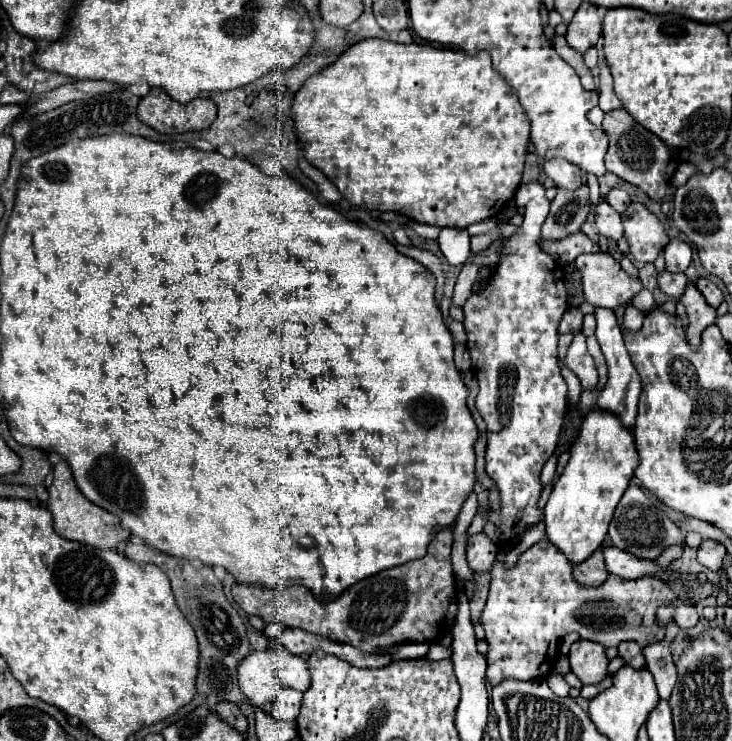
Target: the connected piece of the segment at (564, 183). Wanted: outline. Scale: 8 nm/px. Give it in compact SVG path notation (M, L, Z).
M554 158L554 160L546 160L544 162L544 172L548 178L554 180L556 188L566 188L570 192L578 190L582 186L580 182L580 168L562 160L562 158Z

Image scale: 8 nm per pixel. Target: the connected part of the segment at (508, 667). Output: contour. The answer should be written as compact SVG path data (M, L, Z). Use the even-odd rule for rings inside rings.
M546 538L530 546L526 552L522 552L518 562L510 568L504 562L496 560L490 574L492 574L492 586L490 586L488 602L482 612L480 624L486 630L486 642L488 642L486 680L492 686L500 684L506 678L534 680L534 678L546 676L546 672L550 670L550 660L554 656L554 646L568 632L578 632L582 638L600 642L604 646L618 646L622 640L634 640L640 646L658 642L664 638L664 630L654 624L656 606L660 602L674 600L676 596L670 586L666 586L662 580L654 576L624 580L620 576L610 574L608 580L598 588L580 586L572 578L572 566L566 564L566 556L562 556L562 552L558 552L558 548L554 548L554 544L550 544L550 540Z

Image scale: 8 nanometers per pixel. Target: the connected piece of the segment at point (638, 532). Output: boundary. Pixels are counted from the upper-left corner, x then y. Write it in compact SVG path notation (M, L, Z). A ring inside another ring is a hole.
M630 482L626 494L622 496L622 500L620 500L620 504L618 504L616 512L614 512L614 518L610 522L608 536L612 540L612 546L622 548L624 552L630 552L632 556L638 556L642 560L656 560L666 548L670 548L674 544L682 544L684 546L682 560L696 562L694 560L694 556L696 556L694 554L694 548L688 548L682 530L670 518L666 518L666 514L662 510L658 510L648 500L648 496L642 492L642 488L636 486L634 482Z

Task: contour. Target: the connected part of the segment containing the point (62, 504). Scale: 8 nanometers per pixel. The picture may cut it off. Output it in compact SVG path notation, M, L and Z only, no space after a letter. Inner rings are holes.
M60 460L58 464L54 464L52 476L54 476L54 480L52 480L52 486L48 488L46 506L54 516L54 530L60 536L82 542L82 544L90 544L96 548L106 548L106 550L114 550L118 544L128 540L130 532L120 526L120 520L114 514L106 512L104 508L92 504L90 500L86 500L86 496L82 496L82 492L78 490L78 486L72 478L72 470L66 460Z

